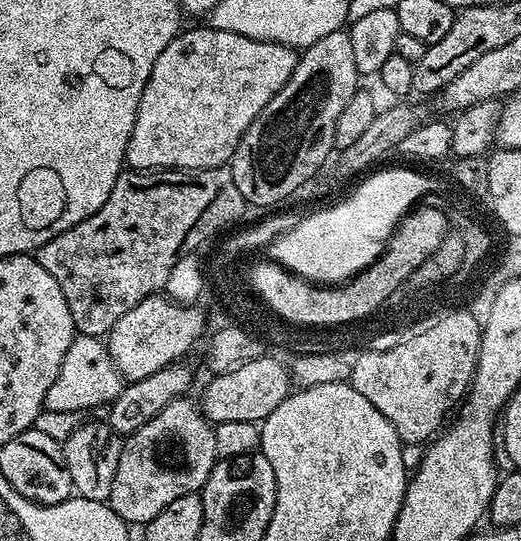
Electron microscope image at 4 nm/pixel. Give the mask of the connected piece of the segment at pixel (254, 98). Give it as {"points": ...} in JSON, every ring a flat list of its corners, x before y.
{"points":[[211,27,188,29,177,33,174,40,154,59,154,71,146,79,134,131,128,144,127,164,136,171,179,169,218,169,232,160,241,137,258,119,262,107,282,91,298,60,297,50,282,43,270,43,238,35,234,31,218,31]]}

